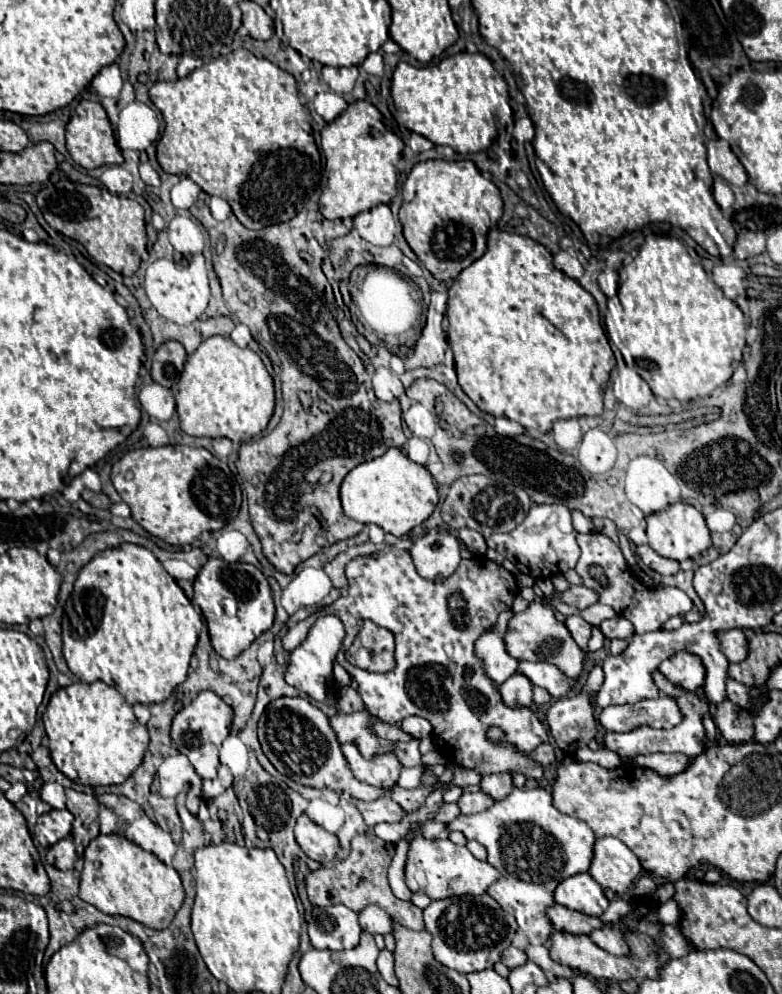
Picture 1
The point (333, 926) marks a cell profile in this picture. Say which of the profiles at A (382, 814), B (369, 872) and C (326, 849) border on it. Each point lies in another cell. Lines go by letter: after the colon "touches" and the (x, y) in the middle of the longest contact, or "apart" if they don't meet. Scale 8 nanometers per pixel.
A: apart
B: touches (337, 904)
C: apart

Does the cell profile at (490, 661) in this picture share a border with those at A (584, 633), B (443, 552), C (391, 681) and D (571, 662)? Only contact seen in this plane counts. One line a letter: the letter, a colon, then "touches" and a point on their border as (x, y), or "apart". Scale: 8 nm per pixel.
A: apart
B: apart
C: touches (478, 655)
D: touches (503, 640)

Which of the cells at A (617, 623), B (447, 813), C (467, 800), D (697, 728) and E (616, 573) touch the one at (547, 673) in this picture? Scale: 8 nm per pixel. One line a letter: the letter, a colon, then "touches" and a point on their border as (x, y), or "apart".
A: apart
B: apart
C: apart
D: apart
E: apart

